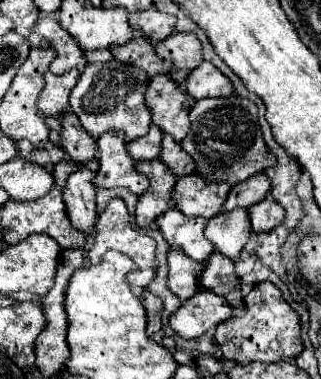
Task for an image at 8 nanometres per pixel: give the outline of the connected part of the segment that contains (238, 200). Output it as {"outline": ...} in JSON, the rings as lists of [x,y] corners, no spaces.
{"outline":[[[264,173],[252,175],[252,179],[246,179],[244,183],[238,183],[236,187],[230,189],[224,209],[232,211],[234,207],[252,207],[252,205],[260,203],[268,195],[270,185],[272,183]]]}

